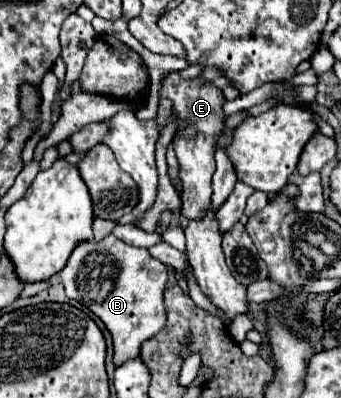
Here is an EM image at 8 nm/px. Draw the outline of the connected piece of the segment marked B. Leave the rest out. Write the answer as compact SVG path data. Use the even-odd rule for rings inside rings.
M109 233L101 241L81 241L75 245L67 265L59 271L59 281L69 299L89 307L111 331L115 365L139 355L141 343L155 337L165 327L163 293L167 289L169 269L147 249L131 247Z

